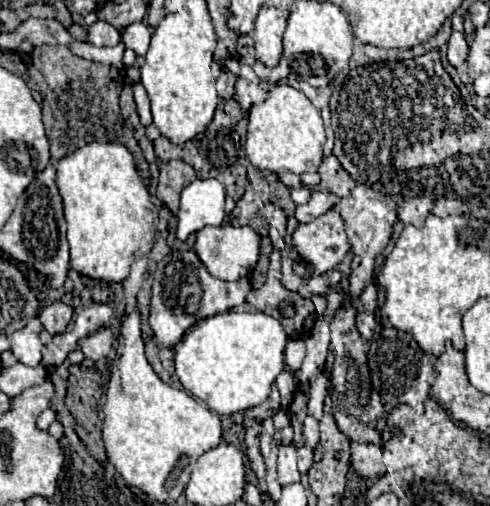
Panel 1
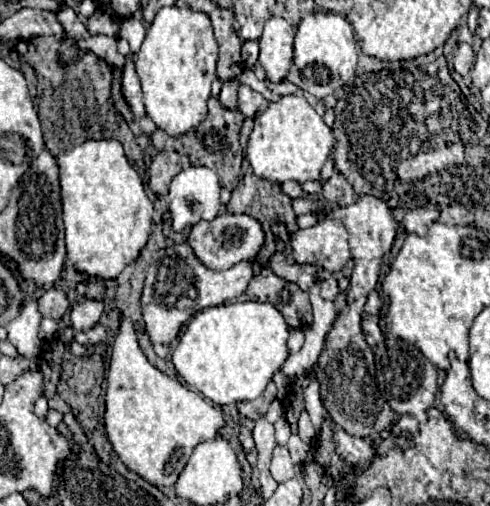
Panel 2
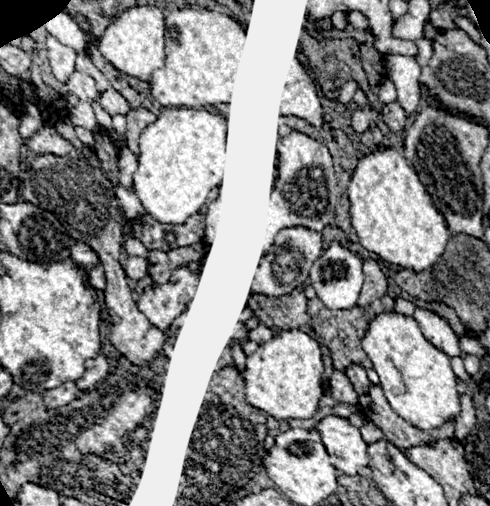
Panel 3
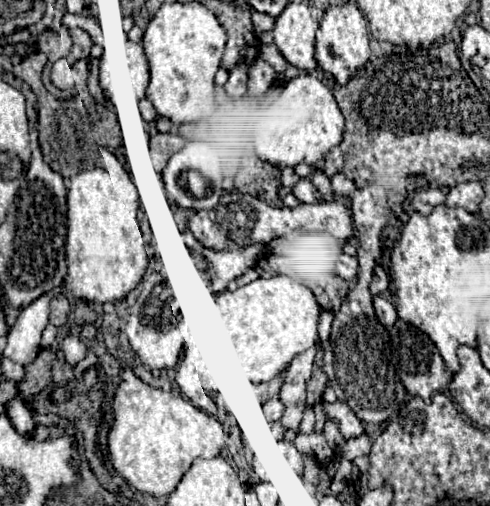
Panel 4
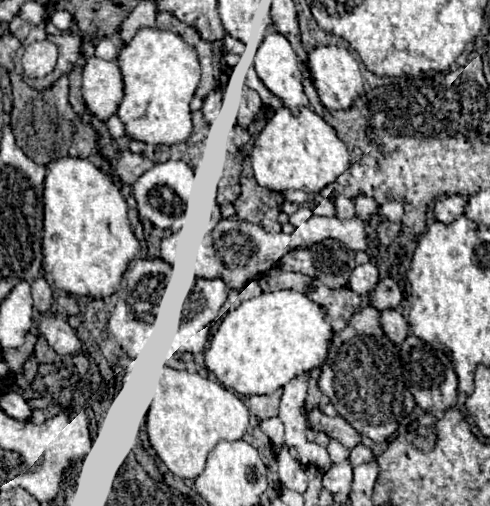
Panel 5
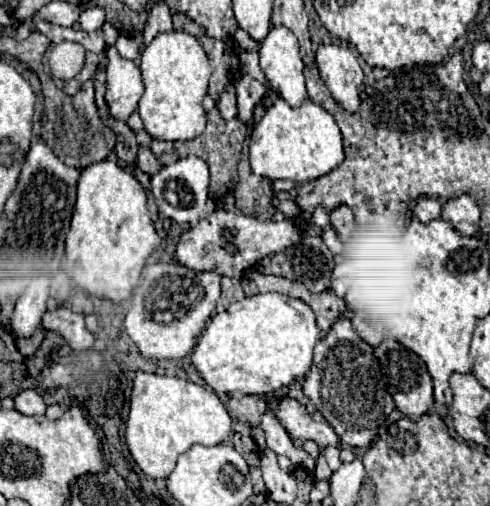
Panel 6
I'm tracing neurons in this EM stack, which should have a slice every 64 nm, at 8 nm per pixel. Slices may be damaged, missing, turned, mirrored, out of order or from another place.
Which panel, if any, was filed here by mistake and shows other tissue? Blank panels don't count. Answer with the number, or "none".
none

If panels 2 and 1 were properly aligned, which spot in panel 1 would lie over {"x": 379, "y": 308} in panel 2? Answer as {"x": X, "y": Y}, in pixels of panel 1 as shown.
{"x": 374, "y": 299}

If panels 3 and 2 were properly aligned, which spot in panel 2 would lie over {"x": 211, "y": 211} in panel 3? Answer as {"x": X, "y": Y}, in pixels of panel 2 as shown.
{"x": 236, "y": 291}

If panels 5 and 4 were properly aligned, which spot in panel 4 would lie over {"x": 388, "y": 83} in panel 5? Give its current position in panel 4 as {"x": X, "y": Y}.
{"x": 391, "y": 55}

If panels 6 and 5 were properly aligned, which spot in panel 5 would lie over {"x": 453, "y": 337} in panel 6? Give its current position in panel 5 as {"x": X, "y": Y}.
{"x": 478, "y": 335}

